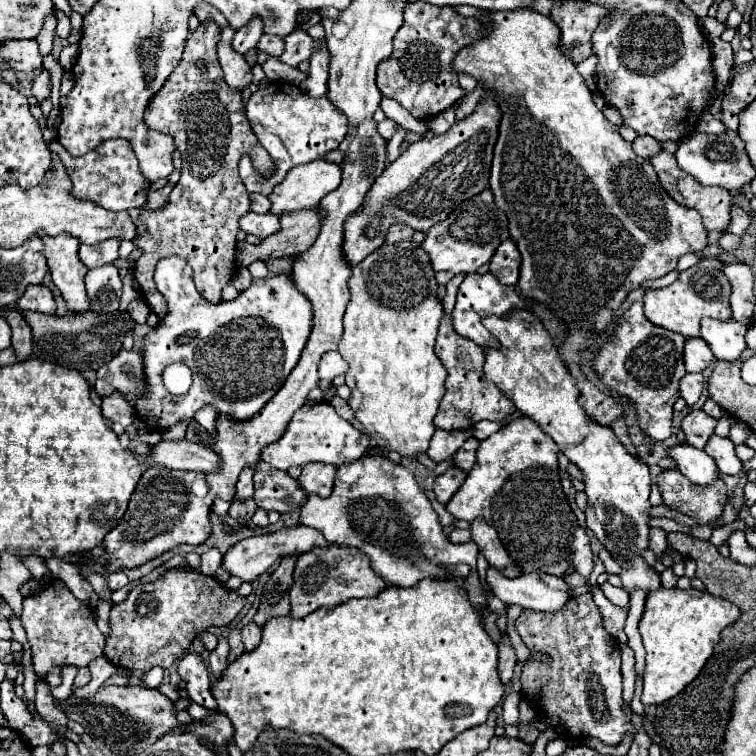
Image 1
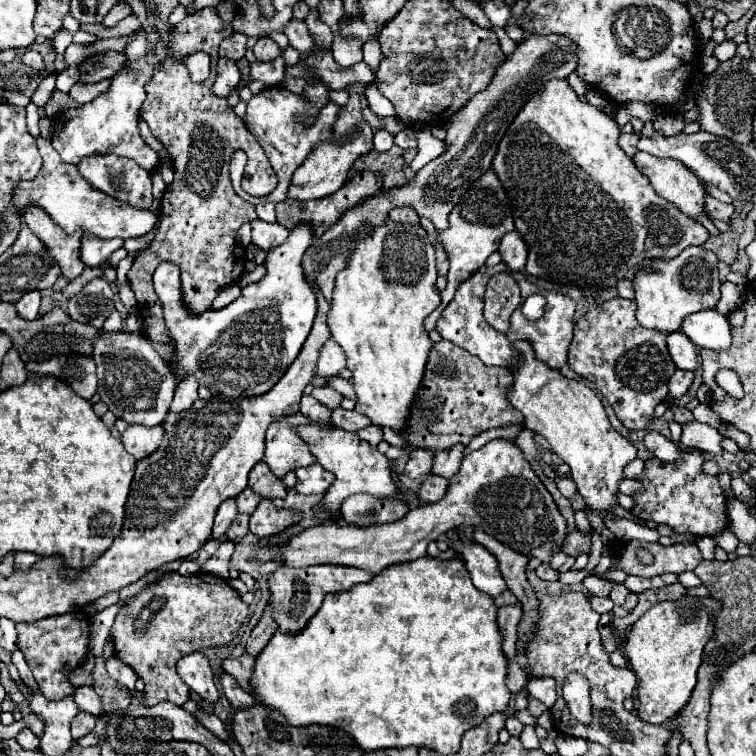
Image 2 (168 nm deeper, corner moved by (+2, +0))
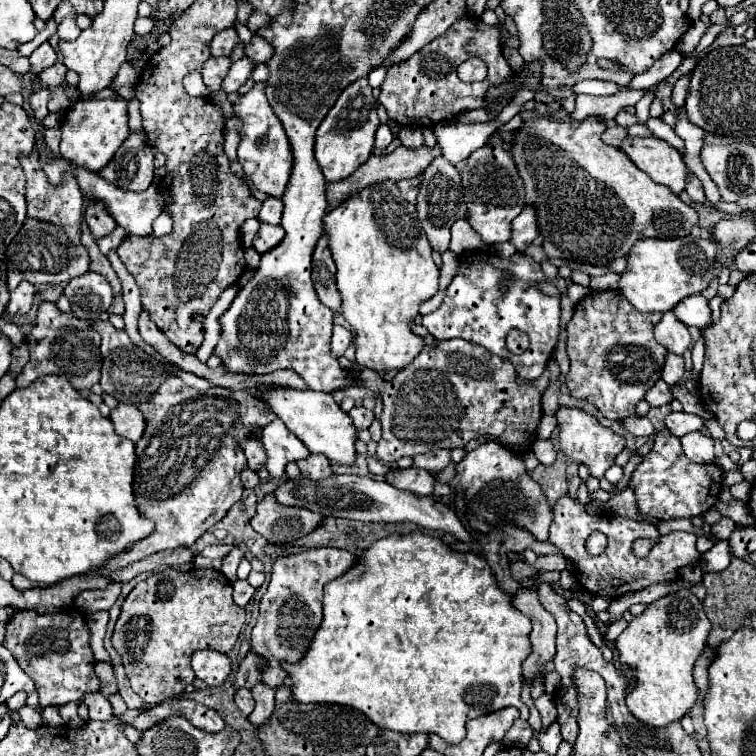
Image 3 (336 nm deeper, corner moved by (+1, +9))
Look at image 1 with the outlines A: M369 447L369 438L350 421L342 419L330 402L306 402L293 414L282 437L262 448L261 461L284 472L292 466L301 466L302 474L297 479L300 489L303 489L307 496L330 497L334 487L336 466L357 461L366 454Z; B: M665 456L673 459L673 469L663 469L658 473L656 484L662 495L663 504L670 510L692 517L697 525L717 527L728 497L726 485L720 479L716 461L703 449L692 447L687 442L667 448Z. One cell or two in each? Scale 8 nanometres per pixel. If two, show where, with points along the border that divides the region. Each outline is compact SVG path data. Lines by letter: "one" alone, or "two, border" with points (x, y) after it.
A: two, border (301, 466), (308, 462), (329, 463), (335, 466)
B: two, border (674, 467), (697, 484), (707, 484), (715, 479), (719, 479)

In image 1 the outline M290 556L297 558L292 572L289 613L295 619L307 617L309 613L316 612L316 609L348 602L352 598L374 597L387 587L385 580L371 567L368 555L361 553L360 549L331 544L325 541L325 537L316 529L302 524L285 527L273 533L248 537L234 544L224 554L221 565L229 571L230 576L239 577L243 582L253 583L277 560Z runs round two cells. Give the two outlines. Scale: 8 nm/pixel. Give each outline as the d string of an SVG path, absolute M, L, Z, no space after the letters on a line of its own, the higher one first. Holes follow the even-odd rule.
M296 524L294 527L285 527L273 533L263 533L256 537L248 537L234 544L234 546L224 554L222 564L230 576L239 577L243 582L253 583L260 575L265 573L277 560L284 557L298 558L304 553L312 552L316 547L327 548L331 543L325 541L325 537L316 529L306 525Z
M330 544L327 548L316 547L312 552L300 555L292 572L293 583L290 588L290 616L295 619L307 617L316 609L335 606L352 598L374 597L387 584L371 567L368 555L360 549Z

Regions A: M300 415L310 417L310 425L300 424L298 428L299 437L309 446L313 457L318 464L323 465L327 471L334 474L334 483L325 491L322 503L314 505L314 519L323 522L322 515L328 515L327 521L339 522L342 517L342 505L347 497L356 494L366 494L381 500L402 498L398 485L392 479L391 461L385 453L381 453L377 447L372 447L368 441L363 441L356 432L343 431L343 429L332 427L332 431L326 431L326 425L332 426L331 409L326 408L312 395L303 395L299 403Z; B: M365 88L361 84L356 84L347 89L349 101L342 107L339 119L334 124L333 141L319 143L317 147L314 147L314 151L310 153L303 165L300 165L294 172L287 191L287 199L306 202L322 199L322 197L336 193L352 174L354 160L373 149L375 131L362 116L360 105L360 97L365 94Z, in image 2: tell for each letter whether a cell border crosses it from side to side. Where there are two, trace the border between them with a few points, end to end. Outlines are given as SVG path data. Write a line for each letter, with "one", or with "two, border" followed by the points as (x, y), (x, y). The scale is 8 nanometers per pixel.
A: one
B: one

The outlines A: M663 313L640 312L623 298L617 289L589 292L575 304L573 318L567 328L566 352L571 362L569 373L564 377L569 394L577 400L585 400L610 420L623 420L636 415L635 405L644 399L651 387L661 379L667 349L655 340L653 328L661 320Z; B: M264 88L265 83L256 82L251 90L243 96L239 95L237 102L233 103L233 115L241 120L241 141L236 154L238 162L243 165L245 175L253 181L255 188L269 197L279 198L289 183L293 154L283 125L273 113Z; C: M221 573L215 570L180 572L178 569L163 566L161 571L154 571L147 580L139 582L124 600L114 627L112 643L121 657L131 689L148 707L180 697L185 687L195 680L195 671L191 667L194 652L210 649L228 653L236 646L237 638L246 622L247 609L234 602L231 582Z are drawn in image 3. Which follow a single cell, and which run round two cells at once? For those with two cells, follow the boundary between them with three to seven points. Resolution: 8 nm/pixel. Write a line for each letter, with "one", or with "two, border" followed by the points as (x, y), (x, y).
A: one
B: one
C: one

